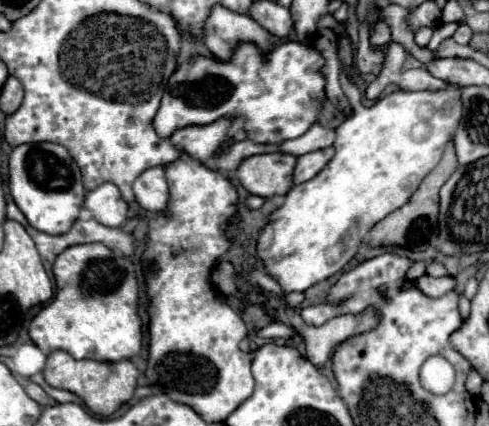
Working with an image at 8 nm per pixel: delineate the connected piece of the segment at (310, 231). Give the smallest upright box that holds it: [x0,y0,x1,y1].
[257,70,461,293]

